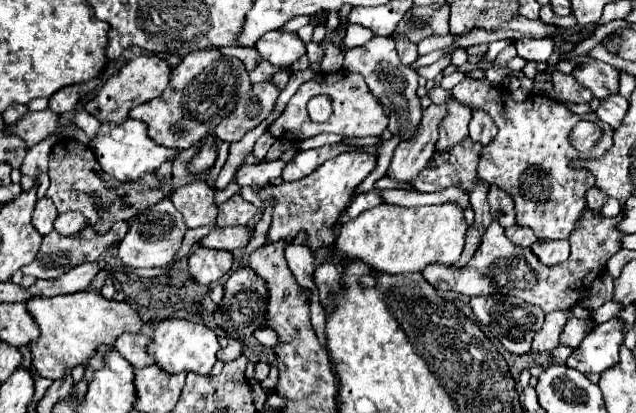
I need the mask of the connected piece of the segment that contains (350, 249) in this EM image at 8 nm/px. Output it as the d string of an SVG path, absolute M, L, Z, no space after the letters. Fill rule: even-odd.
M382 202L376 208L370 208L362 212L356 220L346 220L338 232L336 238L336 264L342 266L342 262L350 260L360 260L368 266L368 274L364 274L358 282L364 288L376 286L378 274L402 274L402 272L422 272L430 264L444 264L452 266L458 262L462 248L464 248L464 238L466 238L466 222L464 222L464 212L458 204L446 202L440 206L394 206Z

